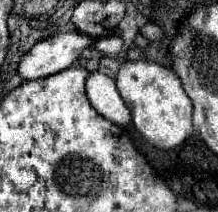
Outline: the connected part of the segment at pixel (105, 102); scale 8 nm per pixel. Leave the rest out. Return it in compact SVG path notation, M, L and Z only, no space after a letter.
M91 73L85 83L91 105L111 123L127 127L131 123L131 111L115 91L115 81L105 73Z

